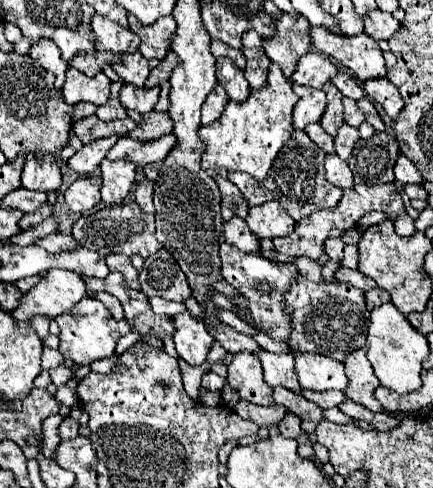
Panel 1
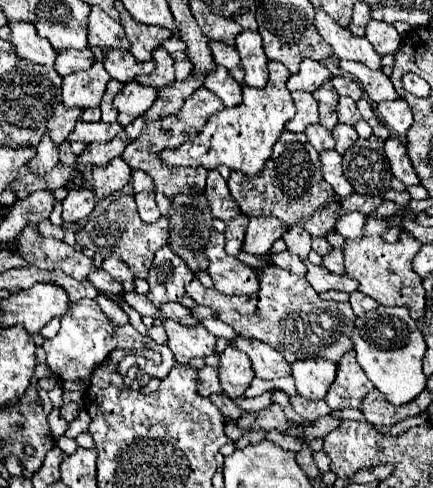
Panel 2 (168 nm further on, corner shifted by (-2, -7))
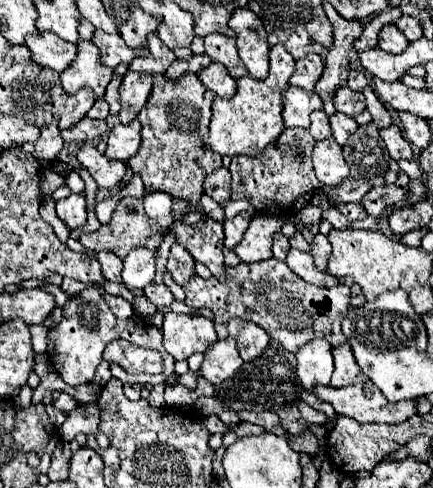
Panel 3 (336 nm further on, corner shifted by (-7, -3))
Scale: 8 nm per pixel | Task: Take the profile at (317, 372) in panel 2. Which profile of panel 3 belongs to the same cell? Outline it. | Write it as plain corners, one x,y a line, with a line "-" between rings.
311,340
299,348
297,356
297,376
305,392
313,394
317,384
329,384
333,372
331,344
325,340

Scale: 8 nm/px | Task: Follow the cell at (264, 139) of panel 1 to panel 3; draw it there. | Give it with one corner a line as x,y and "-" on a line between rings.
273,46
269,52
269,76
264,80
251,78
249,74
237,80
237,92
229,100
213,100
213,116
209,124
207,146
221,156
261,156
261,152
277,140
283,132
283,92
289,86
289,78
295,72
295,60
283,46

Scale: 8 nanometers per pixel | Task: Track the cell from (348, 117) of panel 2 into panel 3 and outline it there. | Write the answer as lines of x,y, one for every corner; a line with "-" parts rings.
343,86
335,94
335,108
337,108
337,112
343,112
343,114
355,118
357,114
361,114
365,110
365,96
363,96
363,92
353,92
347,86

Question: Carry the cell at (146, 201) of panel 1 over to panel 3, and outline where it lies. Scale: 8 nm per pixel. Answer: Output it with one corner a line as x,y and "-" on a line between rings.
153,192
143,198
145,202
145,212
151,220
161,224
163,228
169,228
173,224
173,214
171,214
171,198
163,192

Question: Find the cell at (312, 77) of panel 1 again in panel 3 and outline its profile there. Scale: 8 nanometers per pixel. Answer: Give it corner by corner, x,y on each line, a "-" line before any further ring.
307,54
305,58
297,60
297,70
291,76
289,84
305,88
305,90
313,90
315,84
317,84
317,80
323,74
323,68
325,68
325,64
323,64
323,60
321,60
319,54

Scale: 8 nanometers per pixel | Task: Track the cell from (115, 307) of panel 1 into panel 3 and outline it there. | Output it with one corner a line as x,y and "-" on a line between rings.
105,294
105,302
109,304
111,312
117,316
117,318
131,318
133,316
133,308
127,300
119,298
119,296
111,296
111,294

